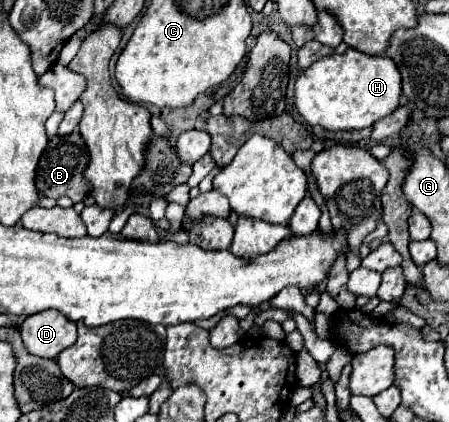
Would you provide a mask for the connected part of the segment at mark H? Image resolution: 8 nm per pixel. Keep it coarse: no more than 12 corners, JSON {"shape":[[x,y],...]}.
{"shape":[[353,48],[295,82],[309,126],[371,126],[399,106],[387,56]]}

